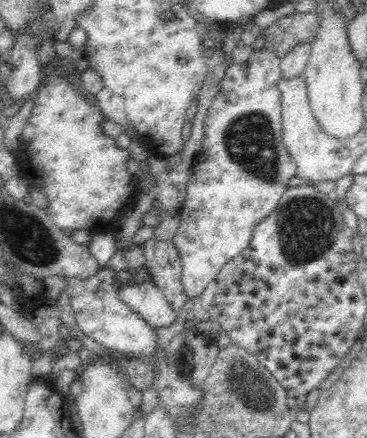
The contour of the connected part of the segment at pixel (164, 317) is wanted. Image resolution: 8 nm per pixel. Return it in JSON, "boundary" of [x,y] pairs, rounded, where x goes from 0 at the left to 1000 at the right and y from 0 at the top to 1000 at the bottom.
{"boundary":[[[414,639],[322,658],[327,683],[420,749],[463,747],[485,726],[460,687]]]}

